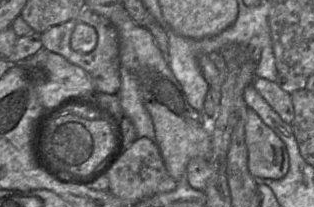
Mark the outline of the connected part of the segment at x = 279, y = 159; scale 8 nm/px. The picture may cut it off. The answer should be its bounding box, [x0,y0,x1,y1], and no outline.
[245,108,290,180]

